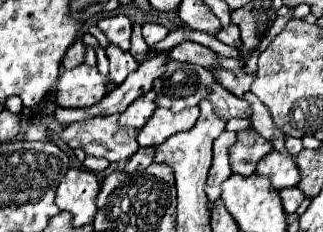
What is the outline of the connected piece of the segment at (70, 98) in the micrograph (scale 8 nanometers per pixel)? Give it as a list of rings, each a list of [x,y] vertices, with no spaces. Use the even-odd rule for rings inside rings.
[[[78,66],[60,74],[56,82],[56,104],[64,108],[86,108],[106,94],[106,78],[92,66]]]

